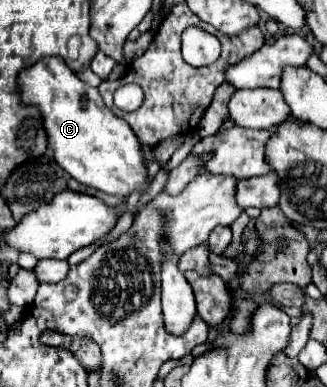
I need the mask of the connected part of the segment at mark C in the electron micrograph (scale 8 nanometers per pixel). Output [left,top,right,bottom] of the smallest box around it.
[19,58,149,198]

